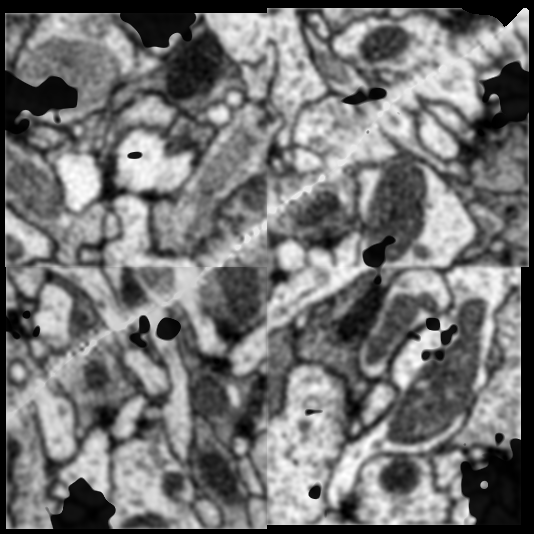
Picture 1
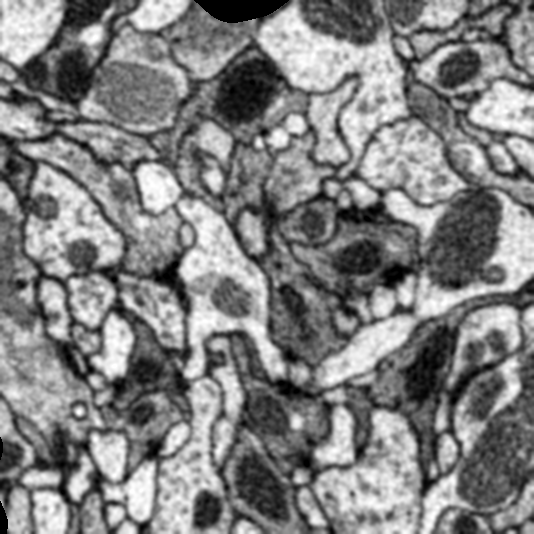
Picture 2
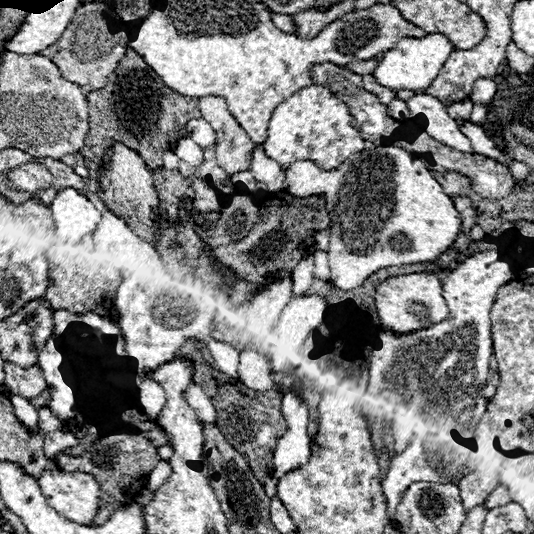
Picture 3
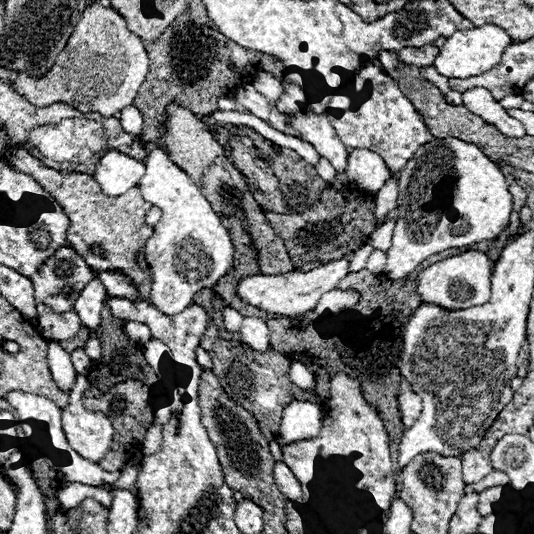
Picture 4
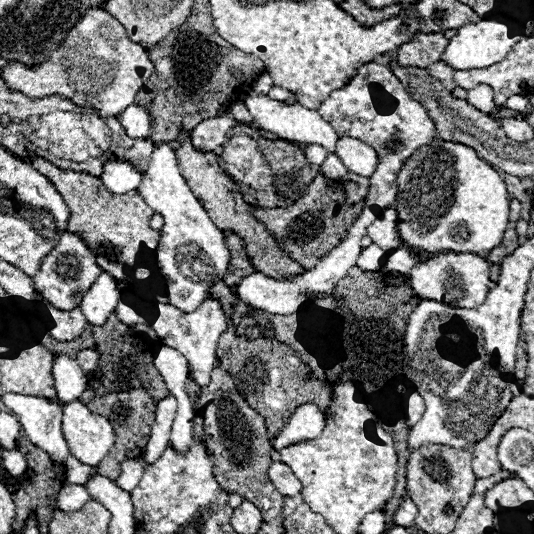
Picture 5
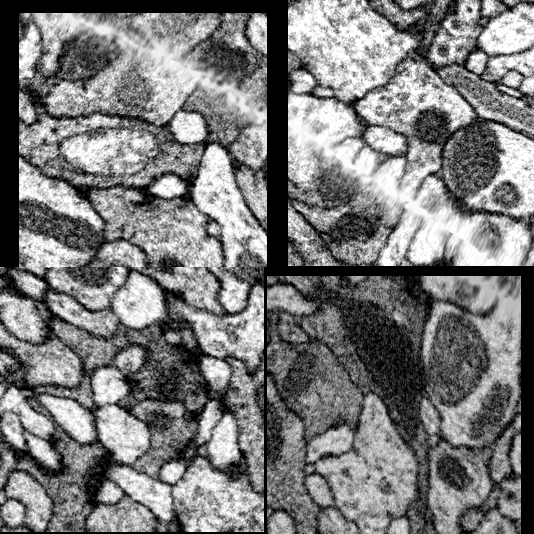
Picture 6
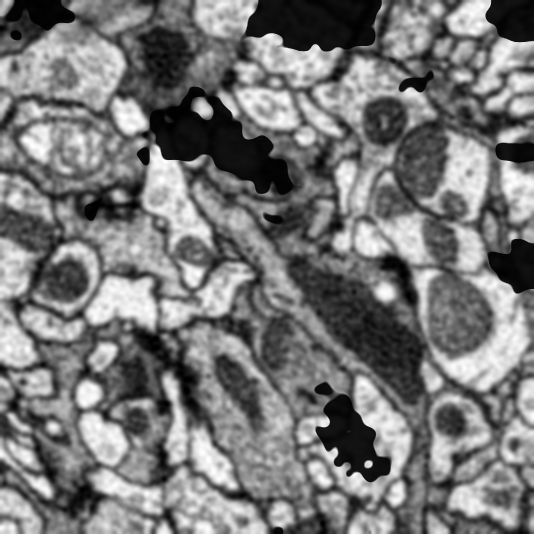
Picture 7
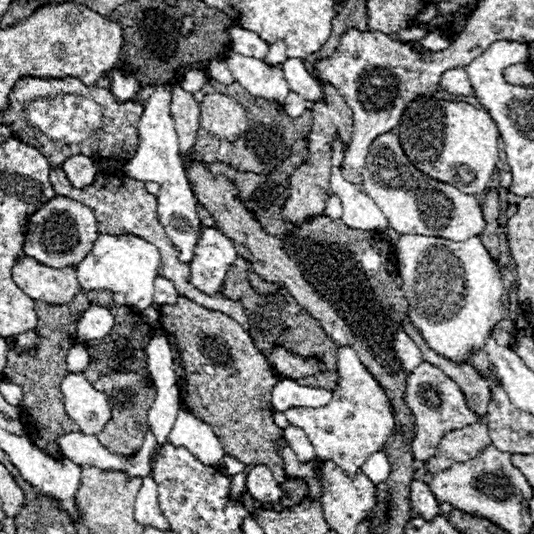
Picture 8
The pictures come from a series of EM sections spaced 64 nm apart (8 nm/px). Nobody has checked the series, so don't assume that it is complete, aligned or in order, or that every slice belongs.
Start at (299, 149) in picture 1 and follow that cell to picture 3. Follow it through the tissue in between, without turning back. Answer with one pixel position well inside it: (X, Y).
(274, 176)

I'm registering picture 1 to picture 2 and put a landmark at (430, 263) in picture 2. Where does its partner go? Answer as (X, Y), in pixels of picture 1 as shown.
(370, 229)

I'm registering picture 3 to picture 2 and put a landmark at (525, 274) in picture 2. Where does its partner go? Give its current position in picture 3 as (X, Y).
(434, 240)

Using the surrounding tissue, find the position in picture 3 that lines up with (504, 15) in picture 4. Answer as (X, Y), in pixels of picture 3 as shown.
(451, 20)

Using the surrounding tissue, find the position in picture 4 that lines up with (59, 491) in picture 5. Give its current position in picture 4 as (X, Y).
(58, 488)

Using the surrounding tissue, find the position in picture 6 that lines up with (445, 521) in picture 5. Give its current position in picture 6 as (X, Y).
(466, 529)

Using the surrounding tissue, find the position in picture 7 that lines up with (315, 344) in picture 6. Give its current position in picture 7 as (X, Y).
(285, 322)

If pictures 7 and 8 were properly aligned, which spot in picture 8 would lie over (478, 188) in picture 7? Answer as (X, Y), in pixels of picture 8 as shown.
(485, 155)

